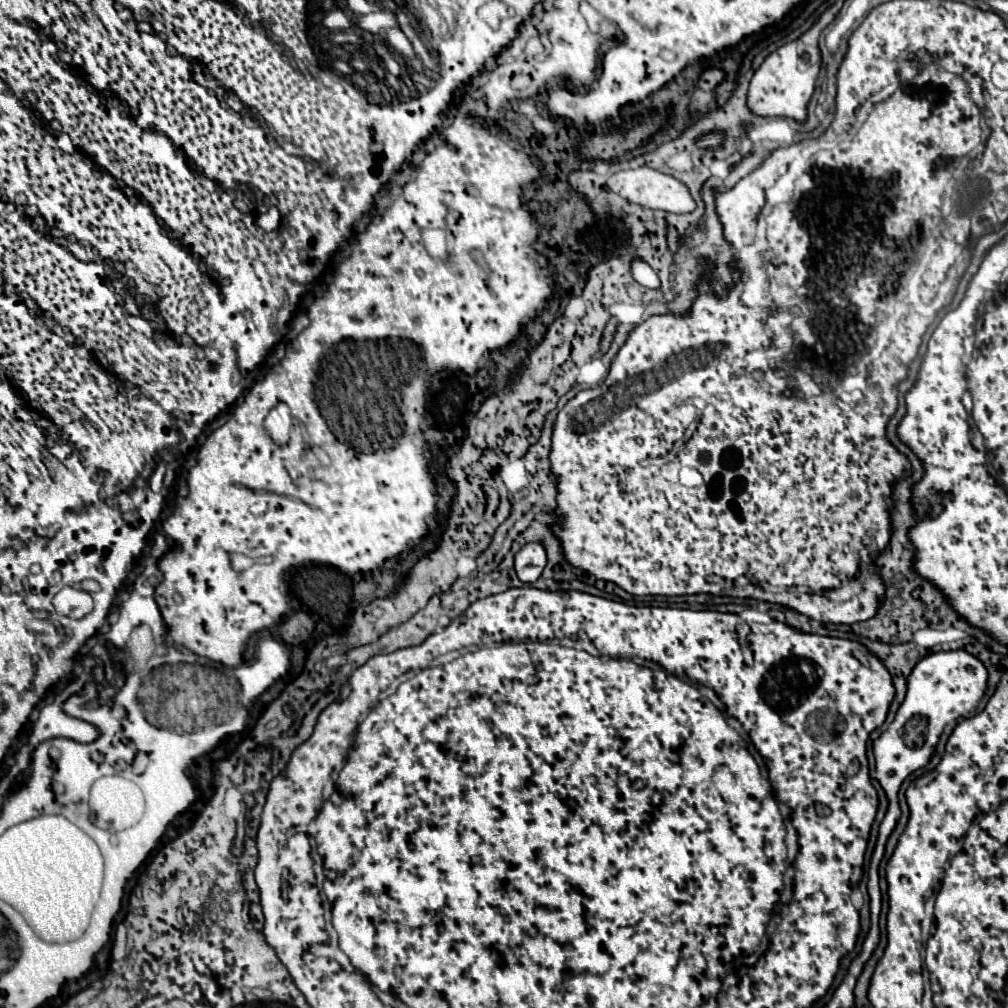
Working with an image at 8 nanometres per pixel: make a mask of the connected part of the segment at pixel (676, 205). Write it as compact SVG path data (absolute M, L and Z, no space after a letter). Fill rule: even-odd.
M639 166L639 168L633 168L633 170L621 170L621 172L615 172L609 180L607 180L607 186L617 192L619 196L635 202L635 204L641 204L641 206L647 206L647 208L661 208L661 210L667 210L667 212L675 212L675 214L685 214L685 212L693 212L695 210L695 200L693 196L689 194L687 186L669 176L669 174L663 174L659 170L653 170L649 166Z

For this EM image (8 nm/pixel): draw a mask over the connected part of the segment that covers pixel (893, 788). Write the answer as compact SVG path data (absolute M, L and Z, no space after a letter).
M955 650L955 652L937 652L921 658L915 668L911 670L907 678L907 696L903 704L899 706L895 720L889 724L889 728L873 740L873 754L875 754L875 764L877 764L877 780L881 788L885 790L889 798L889 808L879 827L877 843L870 860L868 870L868 895L869 906L871 906L871 918L873 924L869 928L867 938L863 946L877 946L880 940L879 919L881 913L881 889L879 885L879 866L883 858L886 843L897 825L897 818L901 814L899 810L899 800L897 792L903 784L903 780L915 772L917 768L925 766L939 742L939 736L943 728L959 718L961 714L971 712L977 702L981 700L983 692L987 688L987 670L977 660L965 650Z

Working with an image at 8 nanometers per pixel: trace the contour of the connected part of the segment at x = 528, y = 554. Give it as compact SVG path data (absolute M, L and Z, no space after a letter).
M537 542L525 544L515 556L515 570L517 570L519 580L523 580L523 582L533 584L541 576L545 564L547 564L545 548Z

